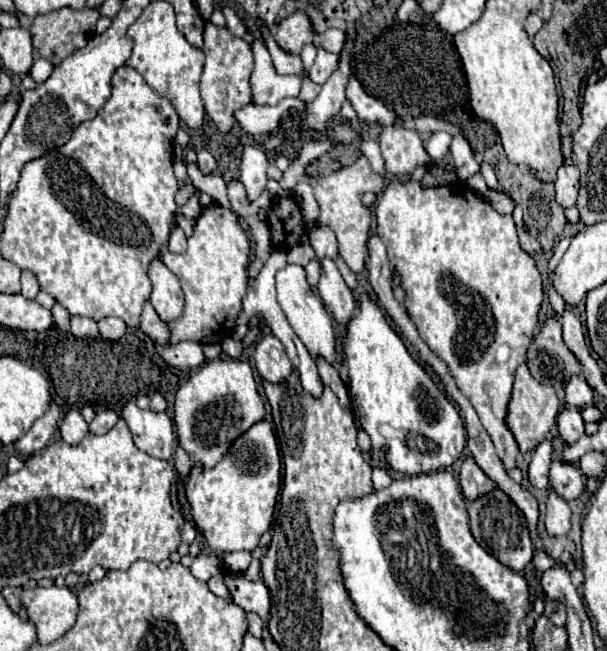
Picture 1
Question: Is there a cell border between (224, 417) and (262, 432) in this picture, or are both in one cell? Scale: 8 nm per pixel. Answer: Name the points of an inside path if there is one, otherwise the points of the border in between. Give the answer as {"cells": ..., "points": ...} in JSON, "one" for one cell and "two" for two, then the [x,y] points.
{"cells":"two","points":[[193,468],[198,467],[202,470],[213,469],[213,467],[216,467],[225,459],[232,444],[238,438],[241,438],[253,425],[268,418]]}

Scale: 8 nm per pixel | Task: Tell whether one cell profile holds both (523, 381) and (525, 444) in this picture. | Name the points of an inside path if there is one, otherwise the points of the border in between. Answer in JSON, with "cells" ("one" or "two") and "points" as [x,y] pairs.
{"cells":"one","points":[[528,429]]}

